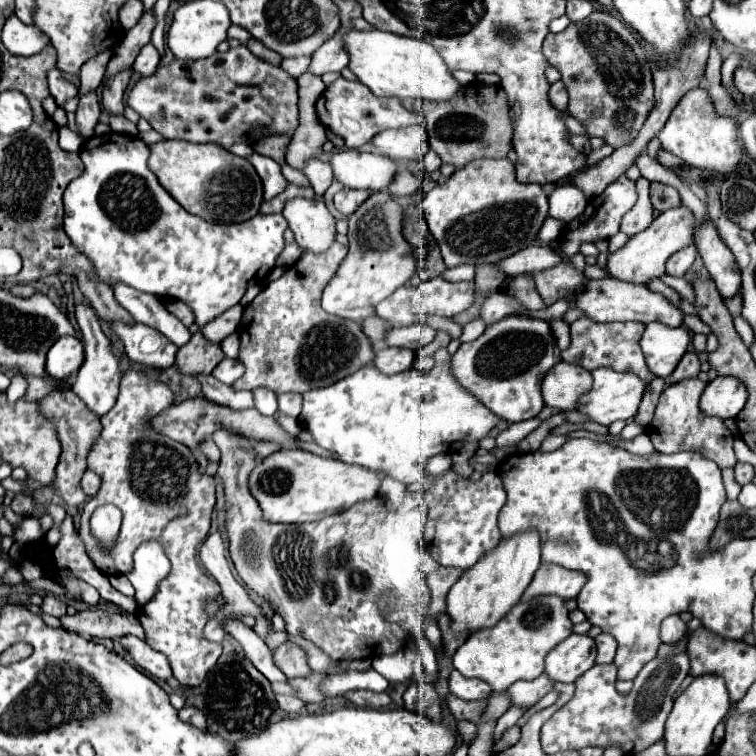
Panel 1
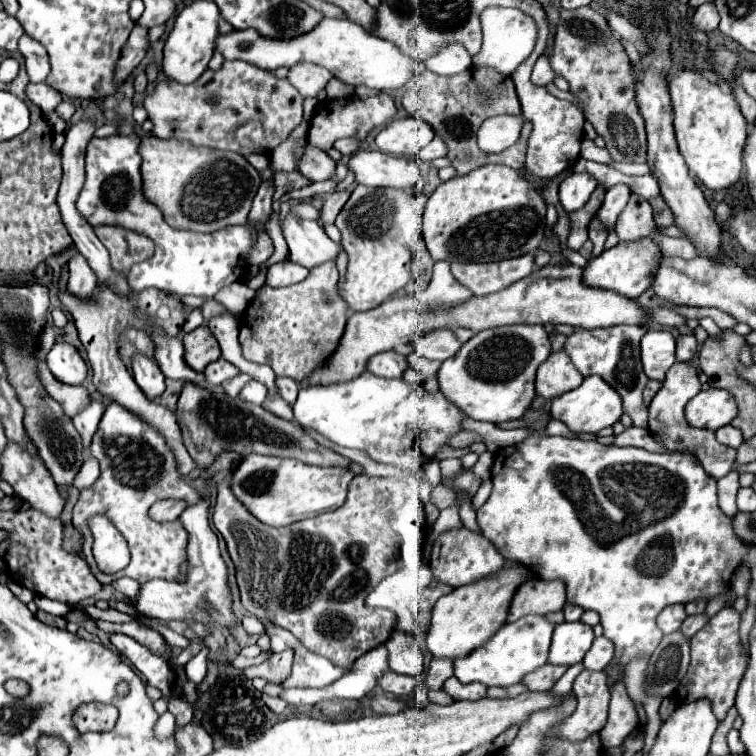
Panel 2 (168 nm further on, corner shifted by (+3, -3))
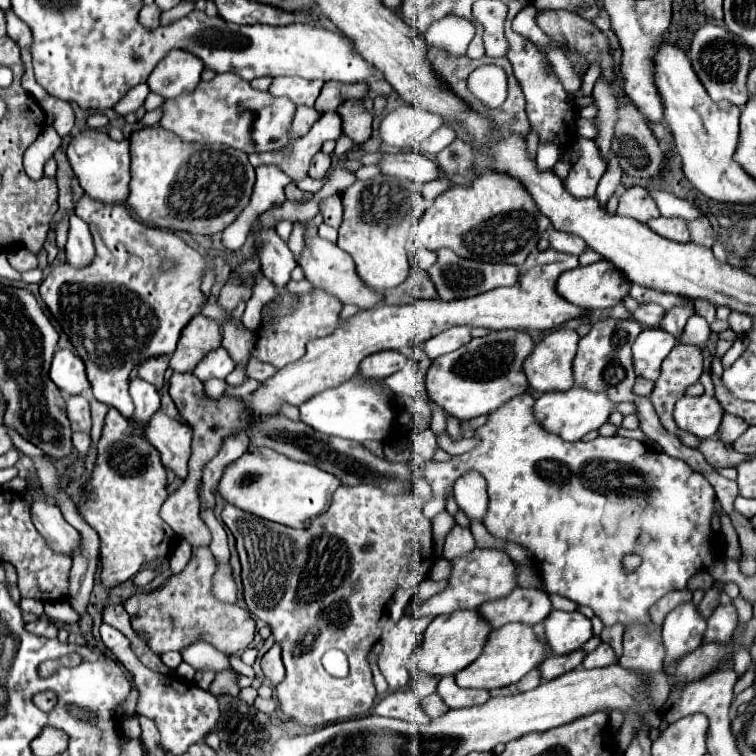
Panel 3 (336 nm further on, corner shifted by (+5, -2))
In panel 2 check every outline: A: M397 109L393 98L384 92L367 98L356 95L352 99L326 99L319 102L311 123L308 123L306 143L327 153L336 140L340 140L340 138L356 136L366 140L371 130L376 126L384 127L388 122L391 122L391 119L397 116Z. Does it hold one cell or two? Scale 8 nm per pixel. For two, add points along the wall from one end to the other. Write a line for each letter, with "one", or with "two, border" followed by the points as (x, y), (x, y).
A: one

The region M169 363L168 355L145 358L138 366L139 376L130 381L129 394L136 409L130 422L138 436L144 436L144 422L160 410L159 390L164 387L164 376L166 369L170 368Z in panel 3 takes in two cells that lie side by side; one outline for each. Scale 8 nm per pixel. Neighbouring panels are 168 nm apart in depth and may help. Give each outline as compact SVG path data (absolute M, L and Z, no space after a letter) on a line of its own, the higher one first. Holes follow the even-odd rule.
M156 355L145 358L138 366L140 379L155 385L158 390L164 387L164 376L166 369L170 368L170 356Z
M140 377L130 381L129 394L133 399L136 413L130 422L133 424L134 433L144 436L143 424L160 410L160 393L158 388Z

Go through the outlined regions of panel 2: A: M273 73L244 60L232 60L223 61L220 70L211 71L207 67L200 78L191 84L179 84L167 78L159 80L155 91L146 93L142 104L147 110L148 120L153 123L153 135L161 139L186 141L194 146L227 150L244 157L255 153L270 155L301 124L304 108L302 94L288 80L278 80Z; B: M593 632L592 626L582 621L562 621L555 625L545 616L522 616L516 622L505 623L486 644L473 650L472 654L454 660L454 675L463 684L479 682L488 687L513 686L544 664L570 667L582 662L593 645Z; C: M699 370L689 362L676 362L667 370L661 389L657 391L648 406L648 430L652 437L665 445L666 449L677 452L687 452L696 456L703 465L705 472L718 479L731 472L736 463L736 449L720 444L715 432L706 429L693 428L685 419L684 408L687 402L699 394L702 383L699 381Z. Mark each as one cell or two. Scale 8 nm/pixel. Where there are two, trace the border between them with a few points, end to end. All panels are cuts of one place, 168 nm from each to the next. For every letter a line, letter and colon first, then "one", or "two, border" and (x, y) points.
A: one
B: two, border (556, 625), (550, 639), (547, 655), (548, 662)
C: one

